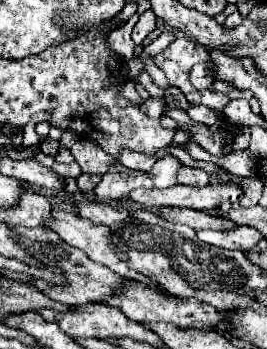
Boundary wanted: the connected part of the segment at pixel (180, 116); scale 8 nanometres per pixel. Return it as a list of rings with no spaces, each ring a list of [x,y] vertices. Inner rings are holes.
[[[166,105],[164,113],[181,125],[200,125],[200,123],[192,120],[185,111],[177,108],[172,109]]]

